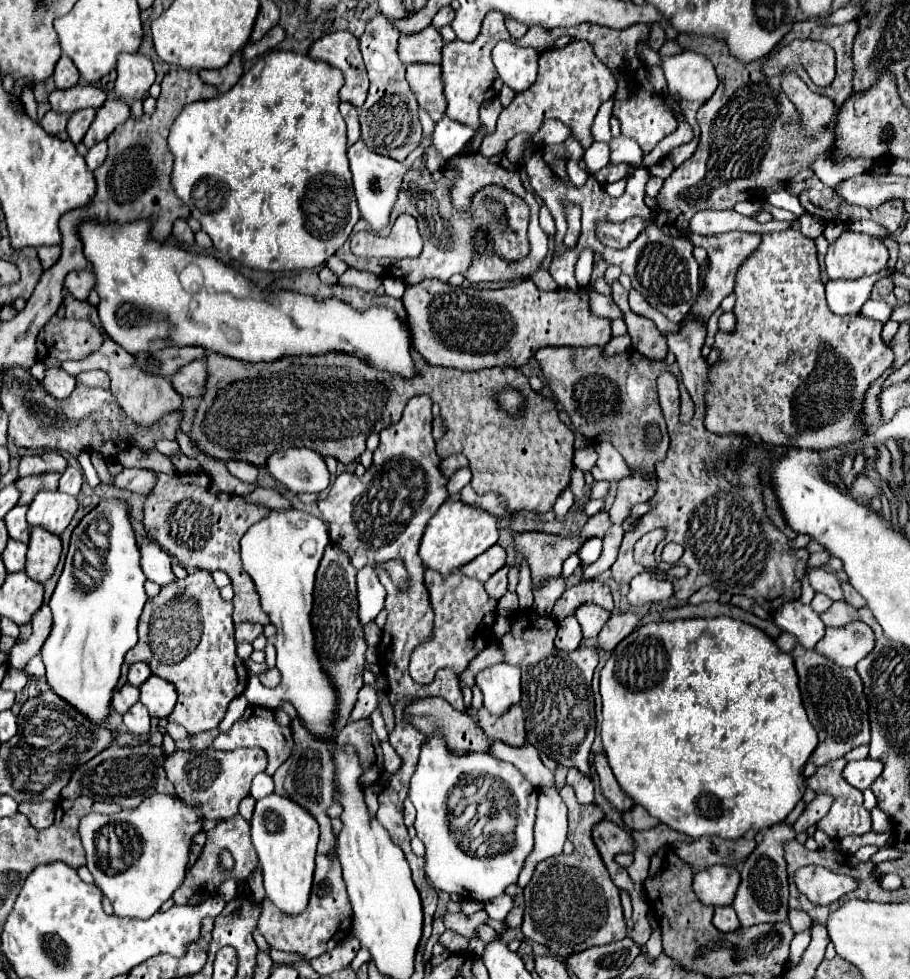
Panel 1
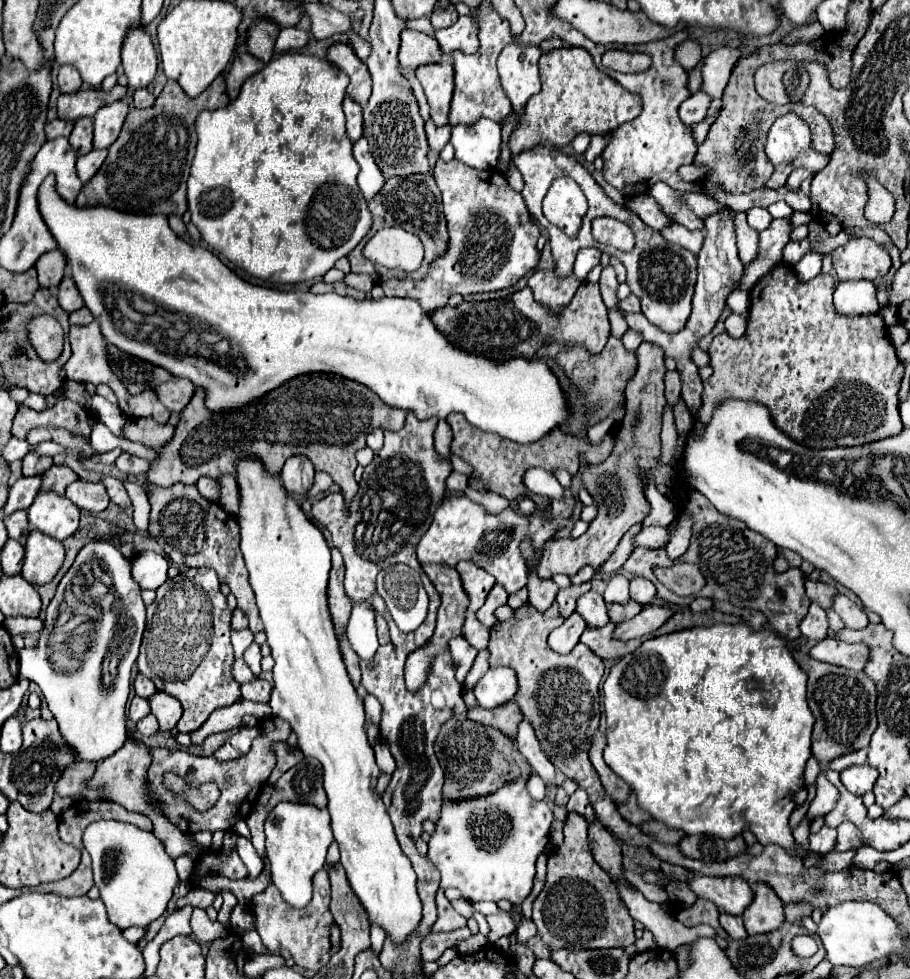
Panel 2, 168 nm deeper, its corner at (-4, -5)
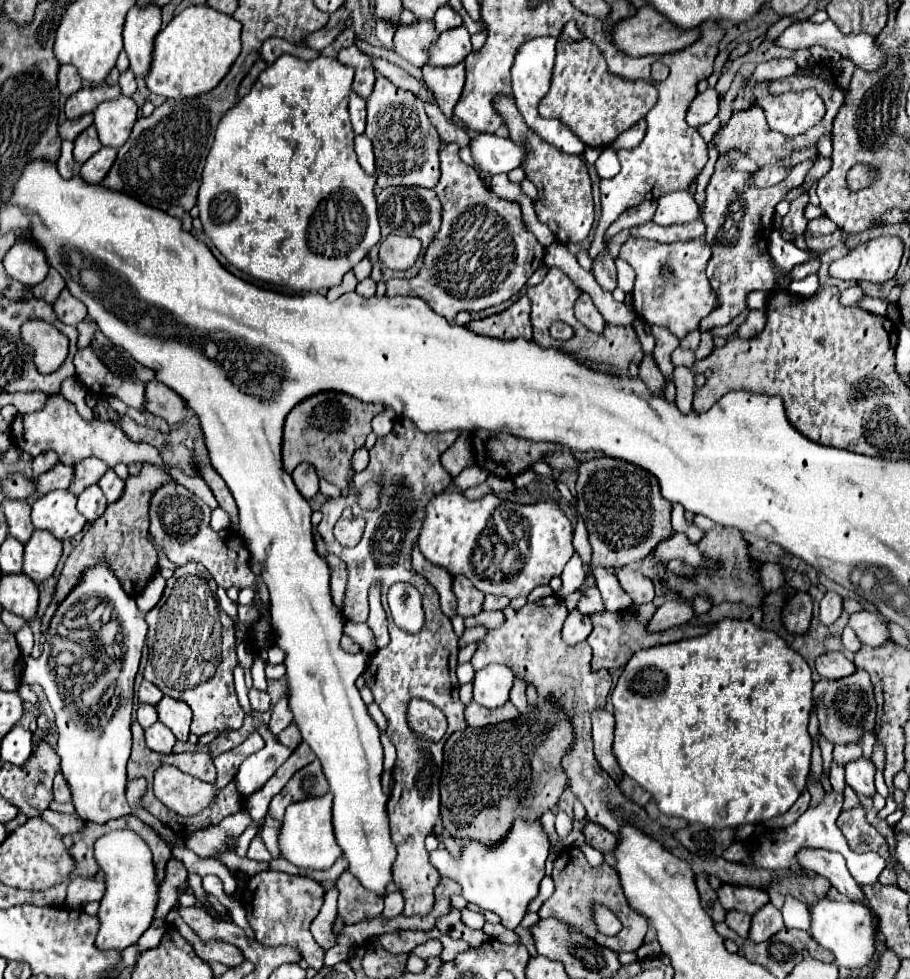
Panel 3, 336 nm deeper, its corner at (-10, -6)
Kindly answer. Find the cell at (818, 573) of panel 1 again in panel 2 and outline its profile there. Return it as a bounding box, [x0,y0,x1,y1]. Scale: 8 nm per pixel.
[834,594,868,630]

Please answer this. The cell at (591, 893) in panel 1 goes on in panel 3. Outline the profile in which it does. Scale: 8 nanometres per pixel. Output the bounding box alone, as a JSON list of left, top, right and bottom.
[538,847,648,953]

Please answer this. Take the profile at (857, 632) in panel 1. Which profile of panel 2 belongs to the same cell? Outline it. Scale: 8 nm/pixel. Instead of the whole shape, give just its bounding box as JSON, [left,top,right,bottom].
[810,638,868,672]

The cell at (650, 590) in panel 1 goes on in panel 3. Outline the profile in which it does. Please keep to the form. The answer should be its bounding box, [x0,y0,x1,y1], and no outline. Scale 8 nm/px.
[614,569,654,603]

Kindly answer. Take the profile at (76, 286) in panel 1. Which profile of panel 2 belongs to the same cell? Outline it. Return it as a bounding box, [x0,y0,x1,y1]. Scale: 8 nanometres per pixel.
[56,276,84,314]

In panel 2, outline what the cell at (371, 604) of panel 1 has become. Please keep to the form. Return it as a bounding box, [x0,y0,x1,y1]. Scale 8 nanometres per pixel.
[346,604,378,660]

